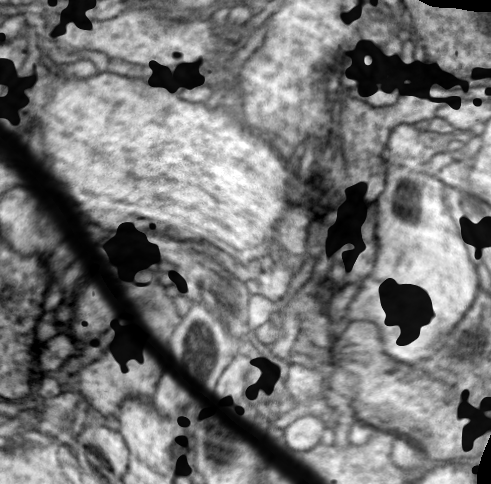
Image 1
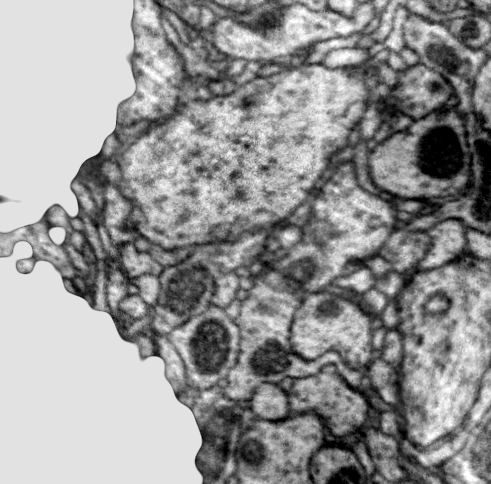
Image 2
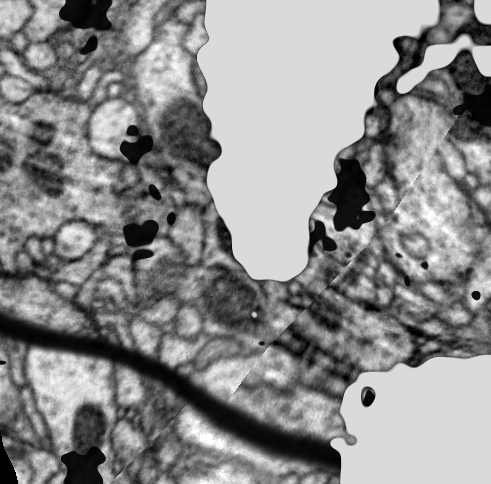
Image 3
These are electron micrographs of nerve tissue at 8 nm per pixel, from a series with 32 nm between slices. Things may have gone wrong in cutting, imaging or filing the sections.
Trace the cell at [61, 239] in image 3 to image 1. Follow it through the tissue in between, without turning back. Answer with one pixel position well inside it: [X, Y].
[302, 435]

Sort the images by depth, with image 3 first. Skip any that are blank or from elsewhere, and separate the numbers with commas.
3, 2, 1

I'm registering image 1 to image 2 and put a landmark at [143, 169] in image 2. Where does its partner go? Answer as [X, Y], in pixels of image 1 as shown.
[270, 186]

